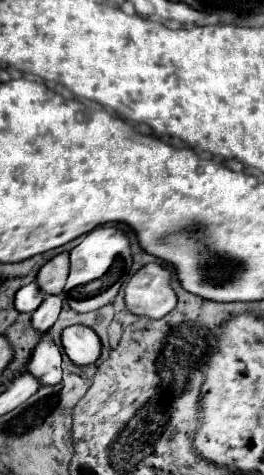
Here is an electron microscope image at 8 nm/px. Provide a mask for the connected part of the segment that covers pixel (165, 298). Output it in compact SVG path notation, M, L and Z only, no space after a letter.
M156 262L140 268L126 286L126 306L132 314L162 318L176 308L176 292L170 286L172 272Z

